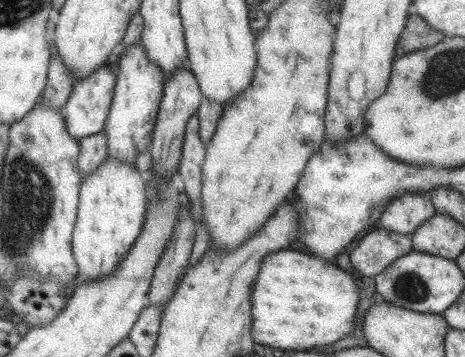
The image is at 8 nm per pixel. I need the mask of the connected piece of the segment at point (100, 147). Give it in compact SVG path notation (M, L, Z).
M101 129L95 134L83 137L78 140L78 145L77 172L83 178L95 172L95 168L99 166L99 163L108 156L105 131Z

